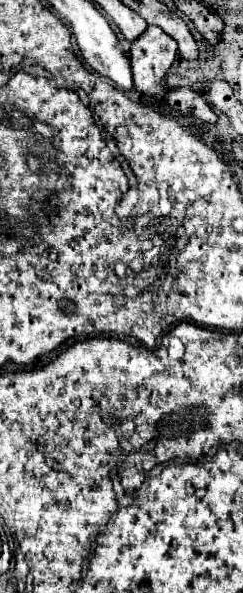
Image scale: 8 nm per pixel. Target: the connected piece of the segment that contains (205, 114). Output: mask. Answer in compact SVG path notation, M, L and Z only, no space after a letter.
M197 96L195 104L199 104L199 106L195 106L193 110L183 110L183 112L191 114L191 116L195 116L195 118L203 120L203 122L211 122L211 124L213 124L213 122L217 122L217 114L211 110L211 106L205 102L205 98L203 98L203 96Z

